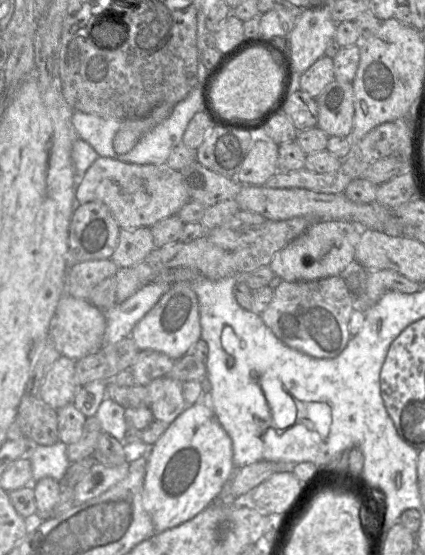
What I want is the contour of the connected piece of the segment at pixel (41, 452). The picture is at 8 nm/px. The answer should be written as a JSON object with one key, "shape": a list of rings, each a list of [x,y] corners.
{"shape":[[[61,441],[50,446],[30,444],[26,456],[31,462],[33,482],[44,477],[60,482],[71,464],[67,457],[67,445]]]}

